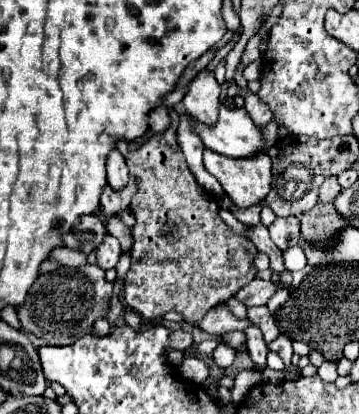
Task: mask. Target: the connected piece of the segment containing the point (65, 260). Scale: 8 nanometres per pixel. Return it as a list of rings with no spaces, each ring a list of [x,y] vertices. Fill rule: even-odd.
[[[55,248],[53,254],[51,254],[51,258],[57,260],[59,264],[71,266],[71,268],[79,268],[79,266],[87,264],[87,256],[83,252],[75,252],[71,248],[65,248],[65,254],[63,254],[63,248]]]

